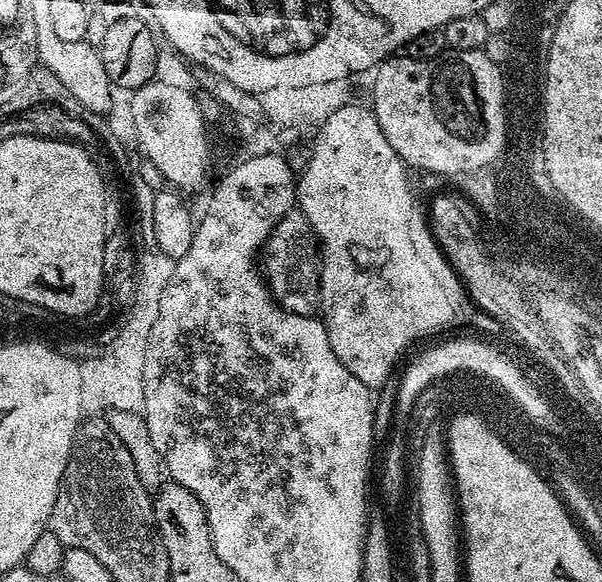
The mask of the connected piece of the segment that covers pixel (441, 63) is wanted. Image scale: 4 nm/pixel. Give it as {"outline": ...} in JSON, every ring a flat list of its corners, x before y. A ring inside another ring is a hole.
{"outline":[[482,50,435,60,418,61,407,54,395,54,383,60,373,73,372,111,376,122,380,122,380,130,384,130,384,138,388,138,388,146,399,157,406,156,411,163,439,172,466,172,466,168,486,164,486,156,494,156,502,148,502,84,498,84,498,72,490,68,492,61]]}

